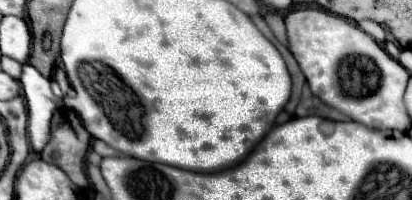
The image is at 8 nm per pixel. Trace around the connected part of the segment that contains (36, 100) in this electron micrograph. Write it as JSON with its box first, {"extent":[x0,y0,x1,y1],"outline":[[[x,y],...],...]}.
{"extent":[21,63,61,153],"outline":[[[29,63],[23,65],[21,85],[27,99],[29,109],[29,141],[33,149],[39,153],[49,137],[49,123],[55,109],[61,107],[61,101],[51,93],[49,79],[43,77],[35,67]]]}

